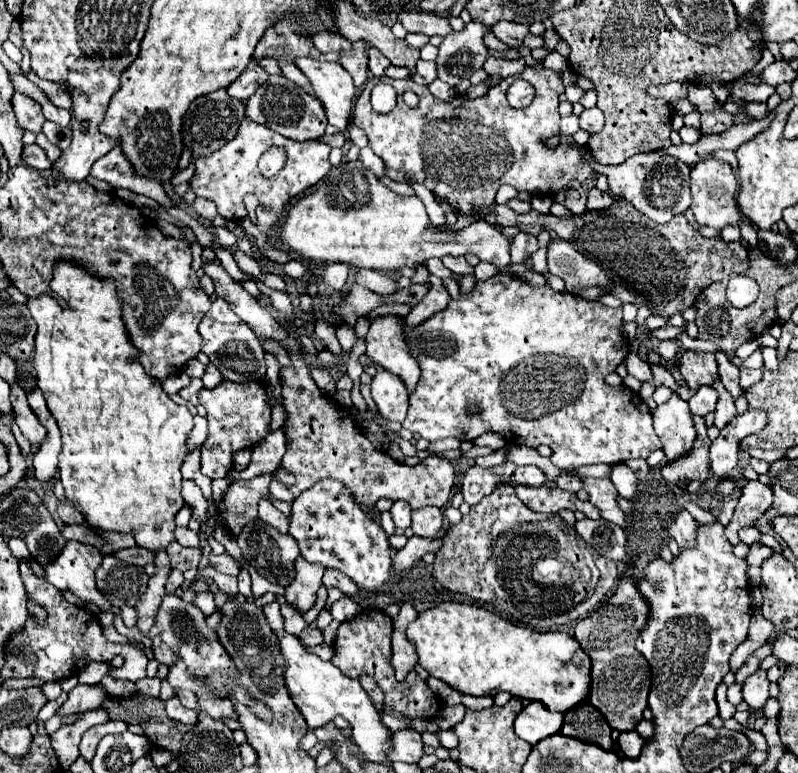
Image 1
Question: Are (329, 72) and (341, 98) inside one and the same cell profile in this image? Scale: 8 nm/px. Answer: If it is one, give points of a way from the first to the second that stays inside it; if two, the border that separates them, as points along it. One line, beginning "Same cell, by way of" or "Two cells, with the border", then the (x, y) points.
Same cell, by way of (334, 85)

